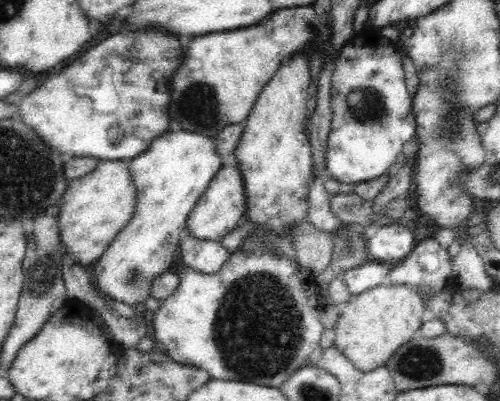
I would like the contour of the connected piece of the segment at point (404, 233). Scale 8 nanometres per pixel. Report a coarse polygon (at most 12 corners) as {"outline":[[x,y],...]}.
{"outline":[[398,223],[380,226],[366,239],[376,261],[402,260],[413,231]]}

